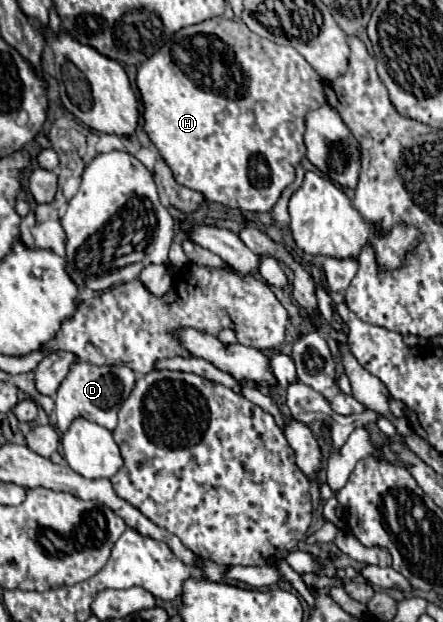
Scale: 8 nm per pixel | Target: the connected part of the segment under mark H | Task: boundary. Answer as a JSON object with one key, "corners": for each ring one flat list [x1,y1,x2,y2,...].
{"corners":[[213,17,213,19,207,19,203,23,189,25,189,27,183,27,181,31,177,31,169,43,165,43,155,55,151,55,147,61,143,61,137,67,137,89,141,93,141,103,143,103,143,131,147,133,151,143,159,149,159,155,169,165,175,181,189,187,189,189,203,193,205,199,209,199,209,201,221,203,221,205,231,207,231,209,251,211,251,213,269,211,275,205,275,201,279,199,281,191,295,181,295,167,305,157,305,143,303,143,305,115,327,103,325,93,323,93,323,79,303,59,303,55,299,55,289,45,277,45,265,37,255,35,241,21,233,23,225,17]]}

